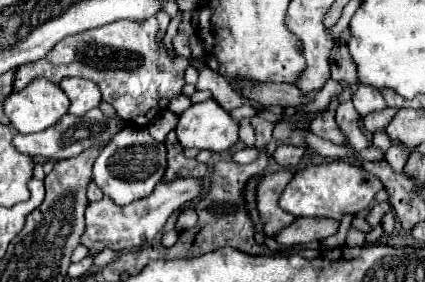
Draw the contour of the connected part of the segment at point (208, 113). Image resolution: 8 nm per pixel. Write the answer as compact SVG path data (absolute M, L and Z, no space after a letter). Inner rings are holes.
M206 100L180 114L176 134L184 148L220 152L238 142L238 122L216 100Z

